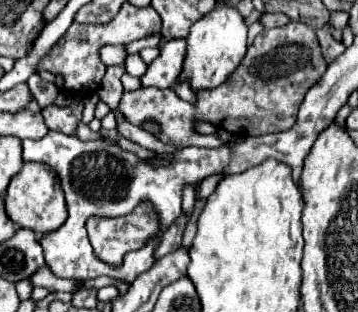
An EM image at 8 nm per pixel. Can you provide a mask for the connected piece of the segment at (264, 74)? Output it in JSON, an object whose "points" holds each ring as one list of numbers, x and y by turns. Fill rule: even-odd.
{"points":[[291,21,287,27,265,29,259,33,247,49,243,63,227,77,227,81,219,87,213,87,211,91,199,91,195,103,179,99,172,89,141,87,123,92,119,111,133,125,153,119,161,125,159,139,175,147,197,145,197,121,213,123,217,129,225,129,241,137,287,131,295,123,297,109,305,93,321,79,325,69,327,65,321,57,315,31,305,23]]}

